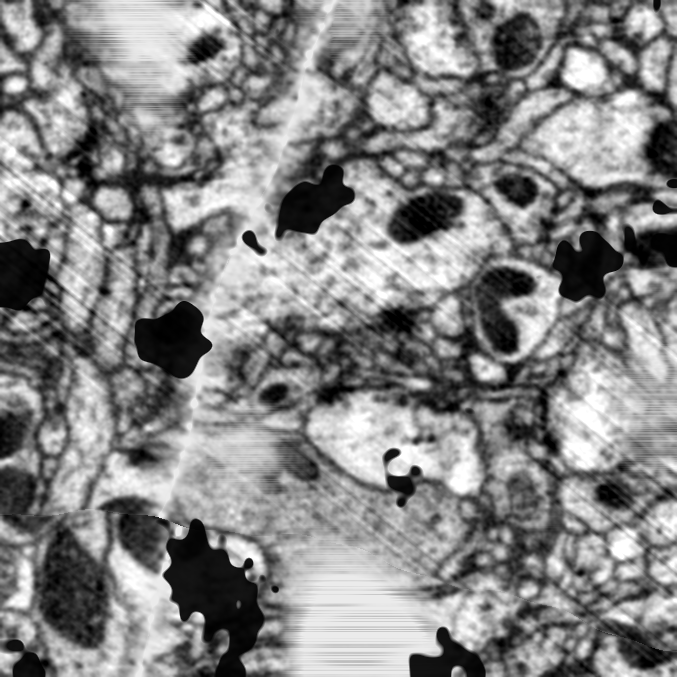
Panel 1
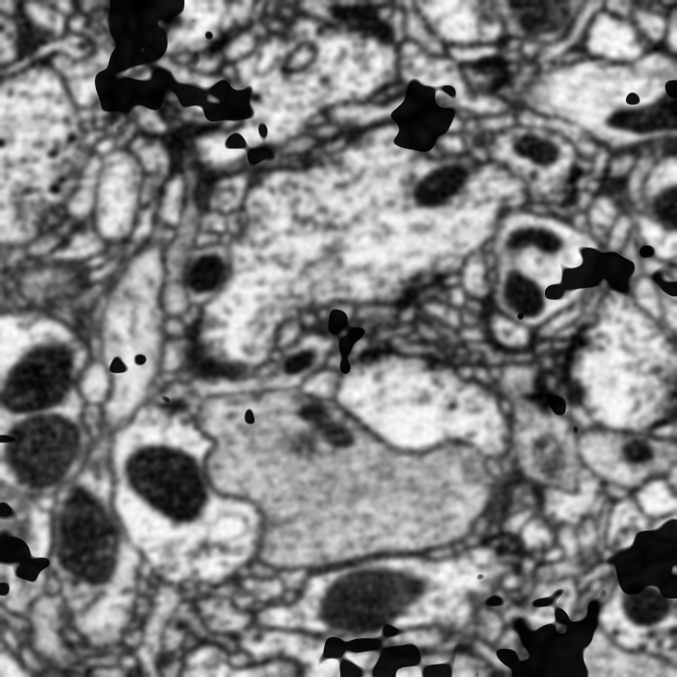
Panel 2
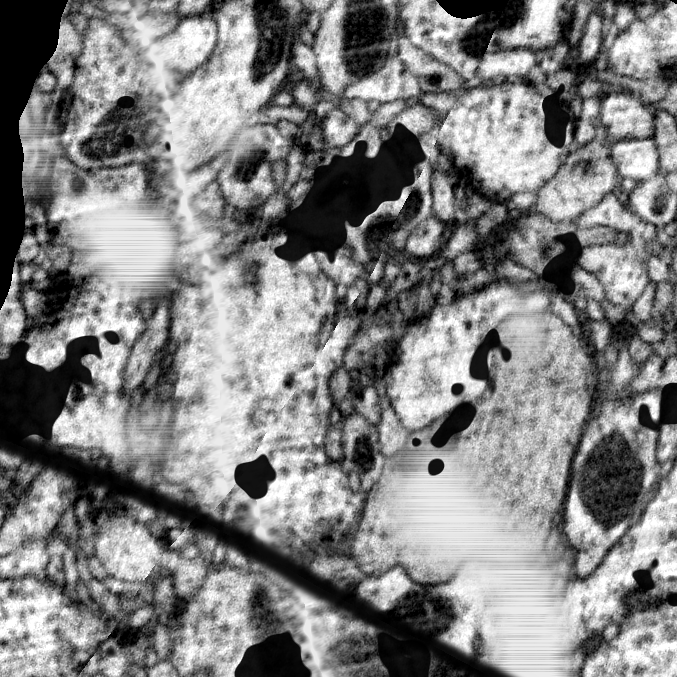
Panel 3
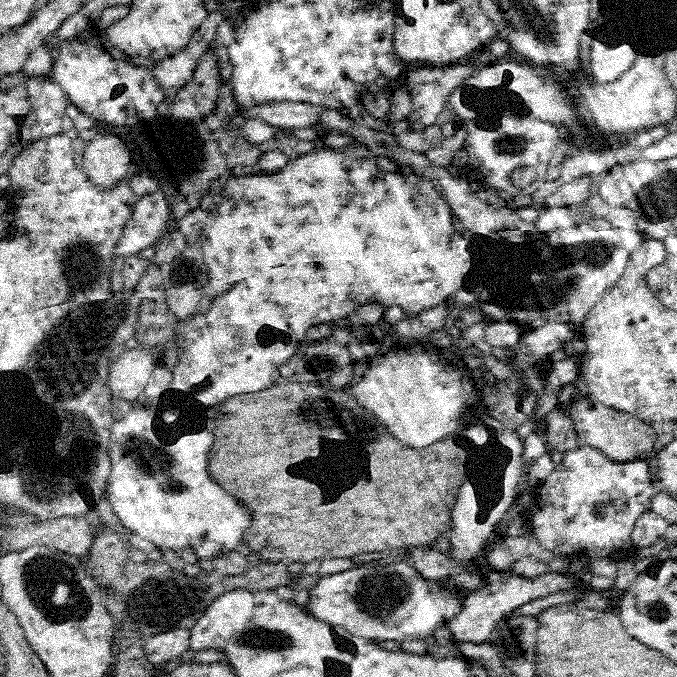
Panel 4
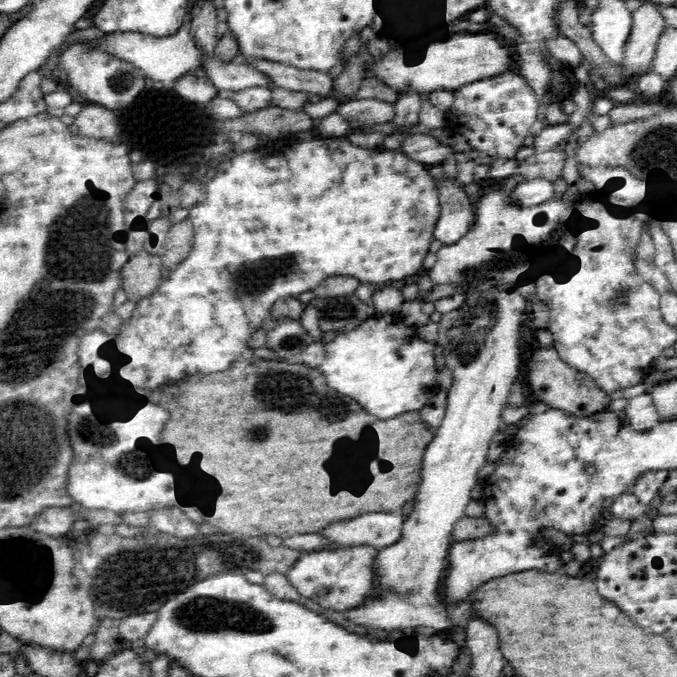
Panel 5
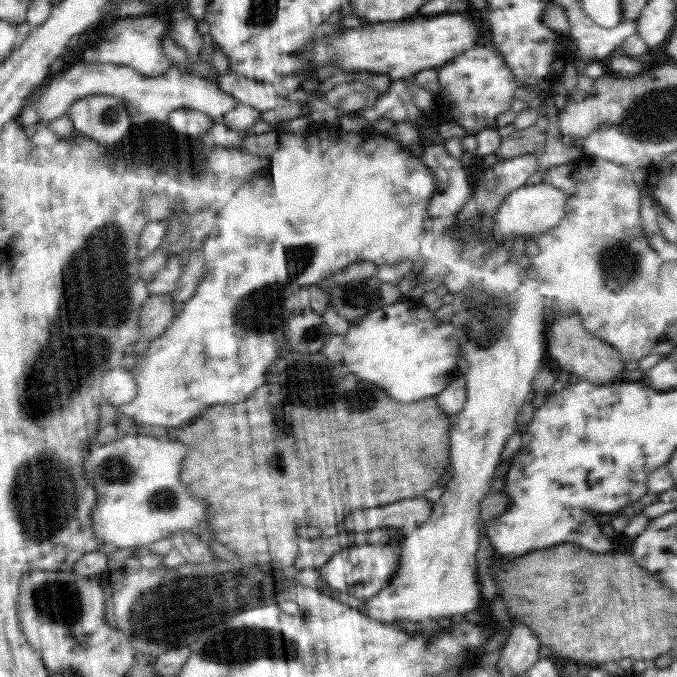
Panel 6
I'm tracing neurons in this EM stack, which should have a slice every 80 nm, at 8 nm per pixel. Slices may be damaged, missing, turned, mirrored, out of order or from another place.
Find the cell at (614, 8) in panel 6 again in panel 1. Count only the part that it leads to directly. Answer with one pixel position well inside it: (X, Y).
(585, 72)

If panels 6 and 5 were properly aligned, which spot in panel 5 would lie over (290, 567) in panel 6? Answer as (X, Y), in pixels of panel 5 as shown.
(256, 540)

